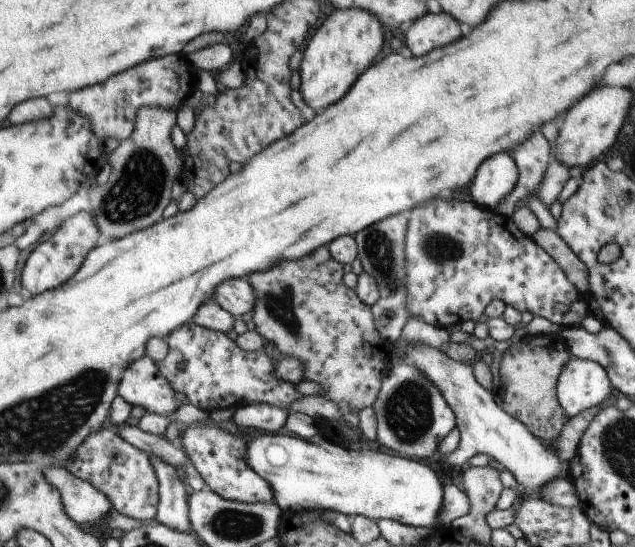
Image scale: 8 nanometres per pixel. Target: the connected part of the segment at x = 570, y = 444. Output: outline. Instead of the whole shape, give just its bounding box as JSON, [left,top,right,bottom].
[554,405,601,461]

